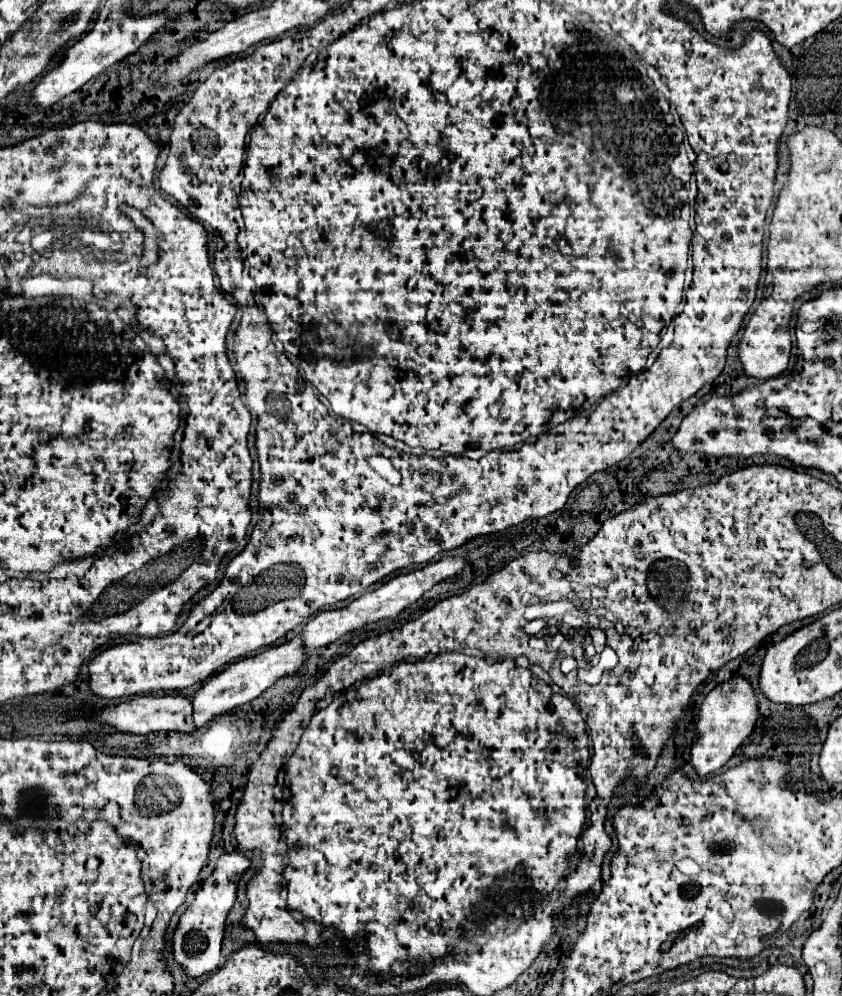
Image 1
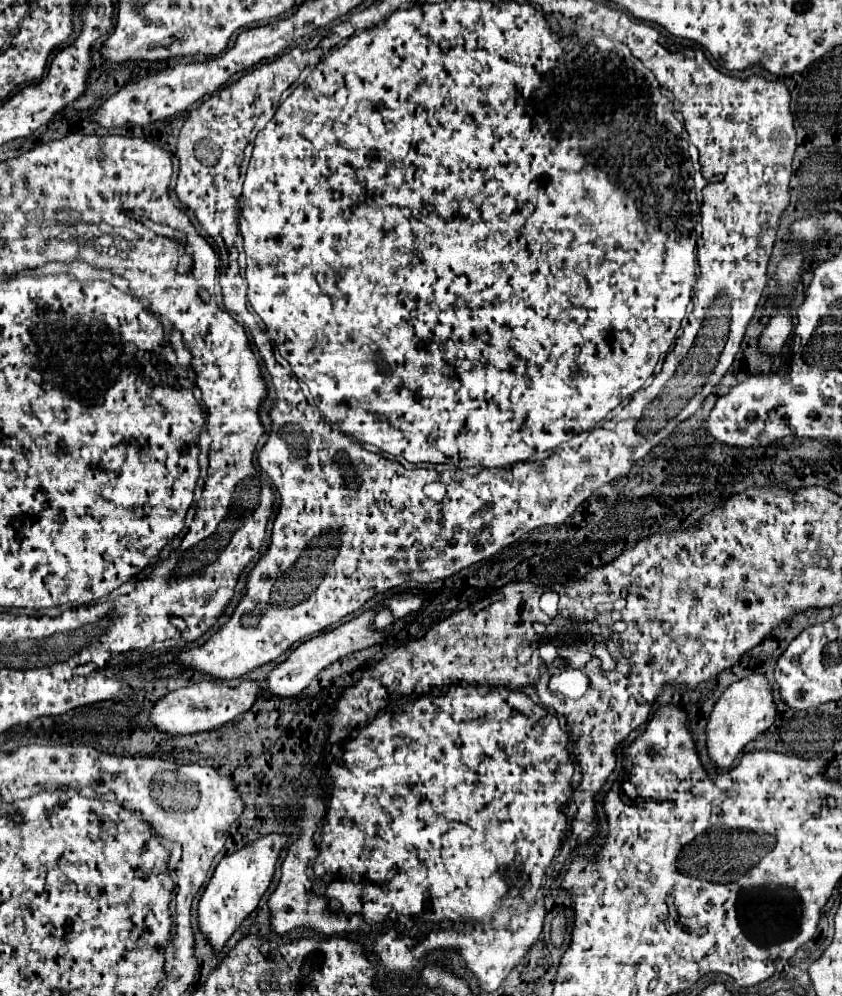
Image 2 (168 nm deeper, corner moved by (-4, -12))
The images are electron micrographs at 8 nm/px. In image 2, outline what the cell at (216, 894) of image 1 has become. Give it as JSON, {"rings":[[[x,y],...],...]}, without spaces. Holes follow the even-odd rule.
{"rings":[[[267,834],[243,846],[241,850],[223,856],[221,862],[217,864],[213,878],[199,902],[199,926],[215,950],[221,950],[229,936],[239,928],[239,924],[257,908],[261,896],[265,894],[273,880],[275,864],[285,842],[287,836],[283,834]]]}

